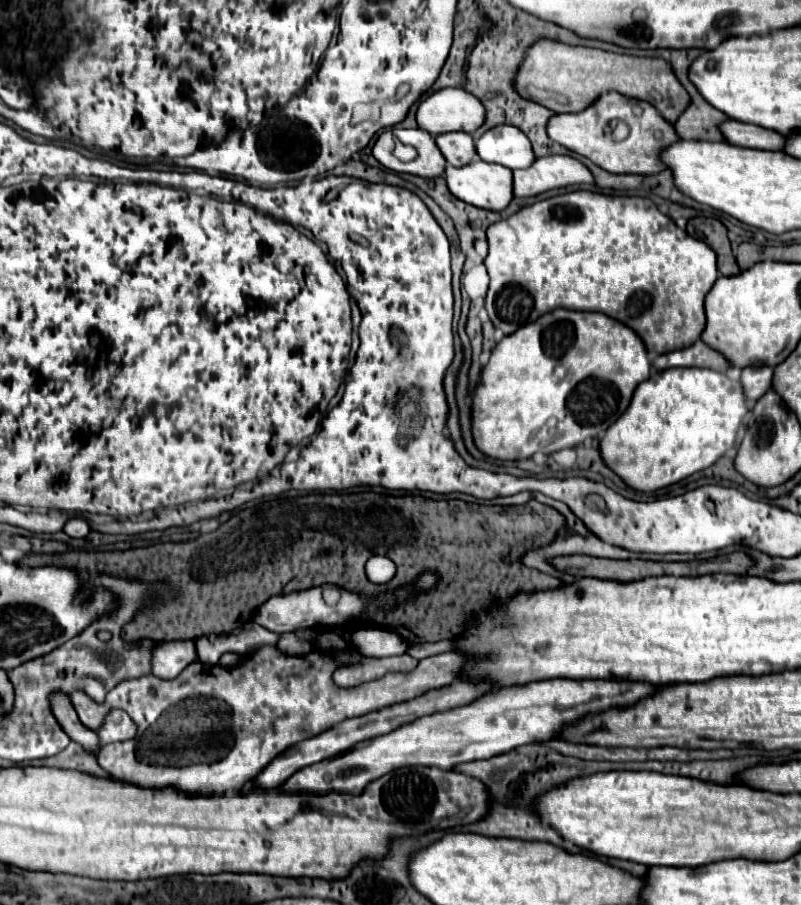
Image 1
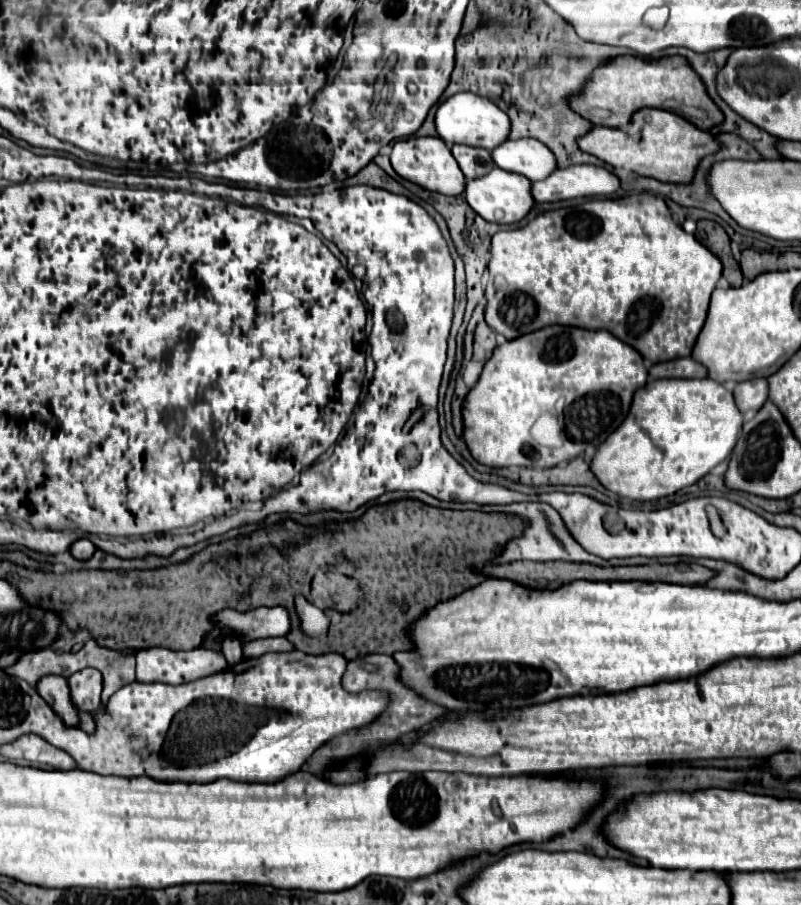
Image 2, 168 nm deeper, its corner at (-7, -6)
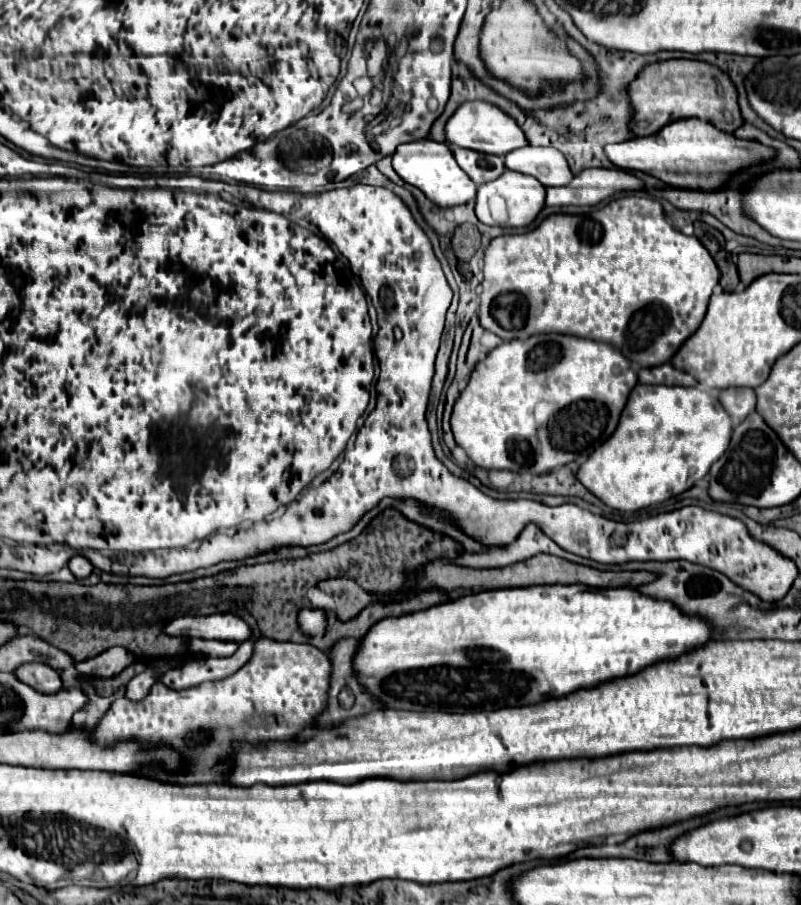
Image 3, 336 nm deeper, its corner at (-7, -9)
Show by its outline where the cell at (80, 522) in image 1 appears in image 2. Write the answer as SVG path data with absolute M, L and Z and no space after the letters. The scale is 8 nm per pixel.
M81 538L81 540L77 540L75 544L71 544L71 554L73 554L77 560L89 560L89 558L93 556L93 552L95 552L95 546L93 546L93 542L87 540L87 538Z

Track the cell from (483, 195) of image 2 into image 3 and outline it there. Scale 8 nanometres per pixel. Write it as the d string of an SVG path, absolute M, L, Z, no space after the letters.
M505 171L497 177L497 181L489 181L477 187L477 201L475 201L475 215L485 225L499 225L499 227L527 227L537 213L545 205L545 187L529 175Z

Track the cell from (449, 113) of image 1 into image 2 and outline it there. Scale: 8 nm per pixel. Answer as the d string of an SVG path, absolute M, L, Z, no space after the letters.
M459 92L445 100L435 116L435 126L439 132L439 138L443 138L449 146L453 144L467 144L467 146L479 146L485 150L493 150L495 146L503 144L509 138L511 122L509 116L497 108L491 100L477 96L473 92Z

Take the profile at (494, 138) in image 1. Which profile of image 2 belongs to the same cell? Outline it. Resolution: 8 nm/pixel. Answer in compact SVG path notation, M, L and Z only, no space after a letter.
M533 138L507 140L501 146L497 146L491 152L491 156L499 168L523 174L531 182L545 180L553 170L557 170L555 154L547 150L543 142L537 142Z

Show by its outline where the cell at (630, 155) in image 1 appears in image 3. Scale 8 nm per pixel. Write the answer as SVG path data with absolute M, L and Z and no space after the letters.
M679 119L667 123L659 133L651 137L633 137L623 143L607 145L605 149L609 161L625 171L643 171L661 179L667 185L681 189L701 189L713 191L723 185L723 181L745 165L751 165L773 155L771 149L757 141L743 141L729 133L715 129L711 123L699 119Z

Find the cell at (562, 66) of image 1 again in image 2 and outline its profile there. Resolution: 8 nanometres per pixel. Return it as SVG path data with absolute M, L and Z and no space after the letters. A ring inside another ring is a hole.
M621 56L593 72L593 78L579 96L571 98L571 108L595 126L621 128L641 108L661 108L683 114L689 122L703 130L721 124L723 112L709 98L701 76L691 68L683 56L665 56L659 60L643 60L637 56ZM703 116L703 118L701 118Z

